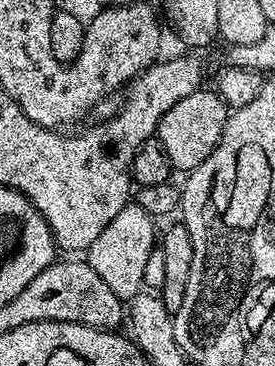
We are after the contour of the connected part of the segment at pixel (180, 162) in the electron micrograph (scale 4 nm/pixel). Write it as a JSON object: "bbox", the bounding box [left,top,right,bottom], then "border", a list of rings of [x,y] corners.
{"bbox":[157,89,229,172],"border":[[[207,89],[189,92],[185,100],[177,100],[177,104],[173,104],[173,108],[169,108],[169,112],[165,112],[159,121],[157,137],[176,171],[190,172],[197,169],[221,140],[221,132],[229,117],[229,107],[219,93]]]}

